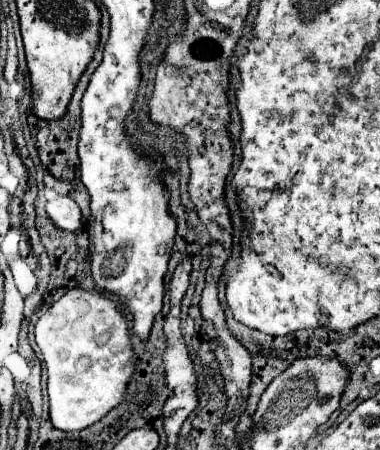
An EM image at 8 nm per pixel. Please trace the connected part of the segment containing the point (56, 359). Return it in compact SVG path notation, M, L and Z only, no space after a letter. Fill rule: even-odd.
M82 287L70 289L60 297L48 311L44 311L36 323L36 343L42 351L48 369L48 397L50 397L50 419L60 431L82 431L92 421L100 421L110 409L124 401L126 387L134 375L134 347L130 341L128 319L124 317L118 303L114 303L102 291L88 291Z

